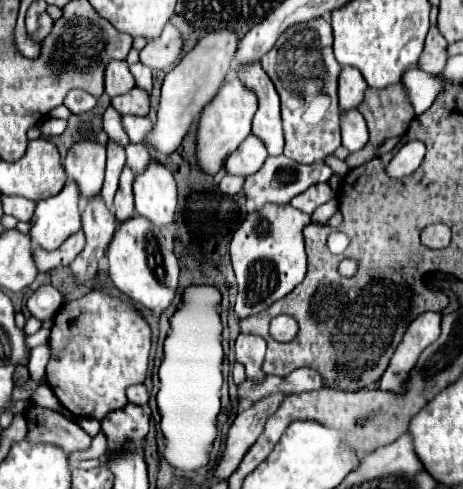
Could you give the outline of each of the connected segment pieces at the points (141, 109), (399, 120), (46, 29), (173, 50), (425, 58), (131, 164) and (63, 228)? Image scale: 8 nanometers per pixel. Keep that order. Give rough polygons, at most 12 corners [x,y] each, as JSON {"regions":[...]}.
{"regions":[[[139,88],[115,96],[121,116],[147,116],[149,96]],[[403,84],[369,88],[357,108],[369,144],[345,158],[349,168],[379,156],[387,138],[413,120]],[[47,12],[39,16],[39,30],[29,34],[33,42],[41,40],[51,32],[53,20]],[[173,24],[147,42],[141,64],[169,70],[183,52],[183,36]],[[437,26],[427,34],[419,68],[441,76],[447,62],[447,42]],[[143,144],[125,148],[127,162],[135,176],[151,162],[149,150]],[[67,182],[37,204],[29,238],[57,250],[79,228],[79,190]]]}

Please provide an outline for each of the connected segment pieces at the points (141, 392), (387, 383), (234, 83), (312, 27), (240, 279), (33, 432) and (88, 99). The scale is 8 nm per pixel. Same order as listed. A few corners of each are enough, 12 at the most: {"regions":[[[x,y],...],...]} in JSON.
{"regions":[[[143,384],[127,390],[129,402],[147,406],[149,392]],[[441,314],[411,322],[379,390],[405,394],[419,354],[441,334]],[[227,80],[201,112],[195,160],[215,176],[251,134],[255,94]],[[331,24],[285,30],[261,58],[281,98],[285,156],[341,146]],[[265,206],[233,234],[235,314],[249,318],[303,282],[293,206]],[[45,408],[25,414],[27,440],[65,452],[87,450],[91,436],[75,422]],[[71,90],[65,106],[73,114],[93,110],[97,98],[83,90]]]}

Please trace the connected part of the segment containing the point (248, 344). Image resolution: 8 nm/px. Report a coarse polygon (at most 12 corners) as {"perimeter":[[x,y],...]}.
{"perimeter":[[239,334],[237,362],[245,366],[247,380],[265,382],[265,348],[261,336]]}

